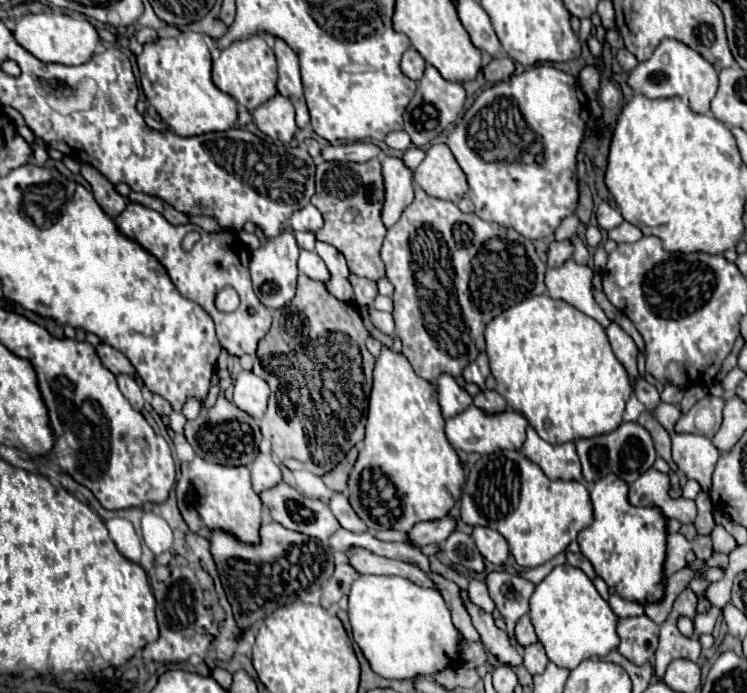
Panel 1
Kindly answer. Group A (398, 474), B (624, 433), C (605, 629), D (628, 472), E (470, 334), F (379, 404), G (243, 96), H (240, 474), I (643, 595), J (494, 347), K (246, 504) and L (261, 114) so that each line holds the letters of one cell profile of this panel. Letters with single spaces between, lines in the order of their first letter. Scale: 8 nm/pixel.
A F
B D
C
E
G
H K
I
J
L

